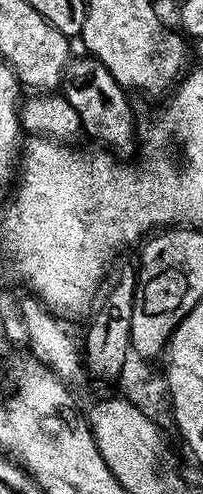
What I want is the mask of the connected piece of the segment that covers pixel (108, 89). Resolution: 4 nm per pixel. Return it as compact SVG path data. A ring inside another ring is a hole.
M74 59L70 63L63 81L63 95L72 109L79 114L84 135L94 136L98 145L112 150L118 157L129 158L137 148L137 120L129 105L130 93L111 78L111 70L97 60Z

